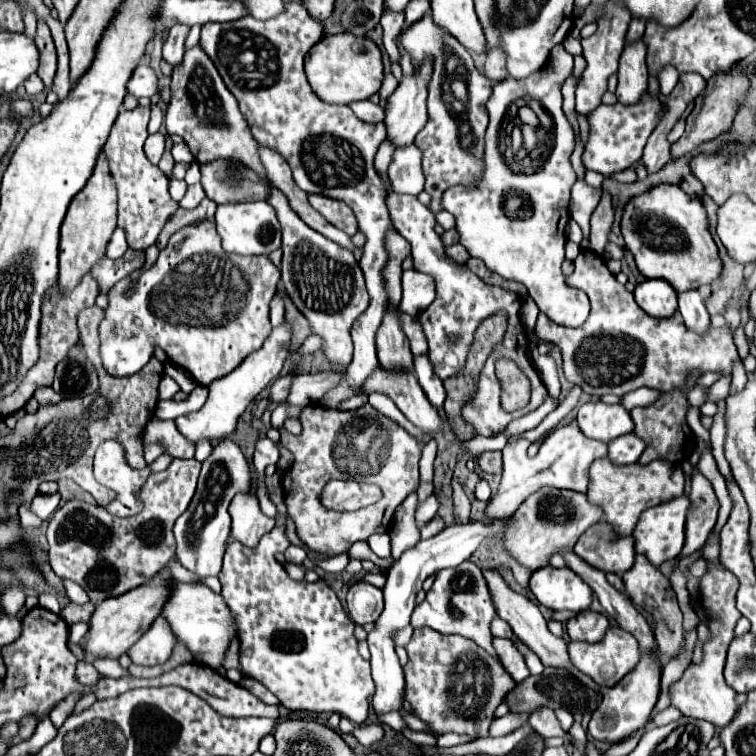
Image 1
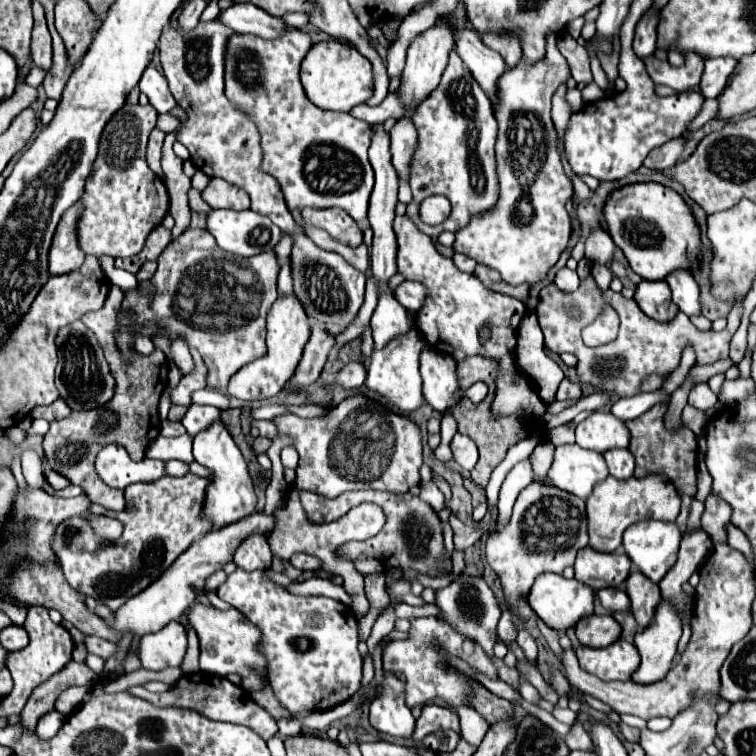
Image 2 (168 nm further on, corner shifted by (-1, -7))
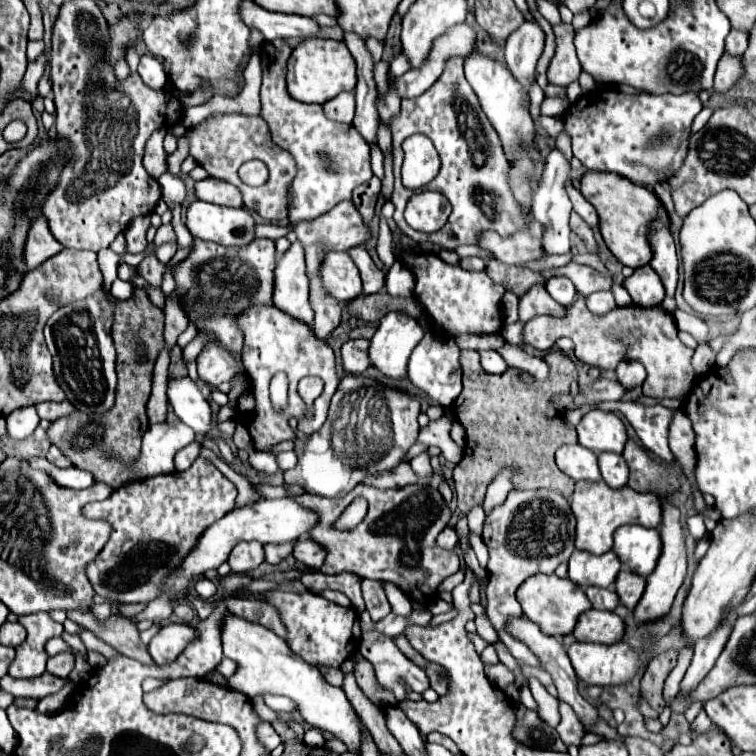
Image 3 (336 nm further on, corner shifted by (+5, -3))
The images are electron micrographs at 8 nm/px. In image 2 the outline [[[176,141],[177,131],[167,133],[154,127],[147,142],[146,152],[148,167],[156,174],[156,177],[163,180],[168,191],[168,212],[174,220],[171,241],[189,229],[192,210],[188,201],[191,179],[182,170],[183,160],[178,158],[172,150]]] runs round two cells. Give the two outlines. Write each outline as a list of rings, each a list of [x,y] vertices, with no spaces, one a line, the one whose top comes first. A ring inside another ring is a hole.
[[[154,127],[147,142],[146,158],[148,167],[150,167],[150,170],[152,170],[160,180],[162,180],[164,176],[163,169],[161,168],[161,156],[166,135],[167,132],[163,132],[163,130]]]
[[[177,131],[167,133],[164,139],[161,156],[163,182],[168,191],[169,209],[174,226],[171,229],[171,241],[181,236],[189,229],[192,207],[189,206],[188,192],[191,179],[182,170],[183,160],[174,154],[173,146],[177,141]]]

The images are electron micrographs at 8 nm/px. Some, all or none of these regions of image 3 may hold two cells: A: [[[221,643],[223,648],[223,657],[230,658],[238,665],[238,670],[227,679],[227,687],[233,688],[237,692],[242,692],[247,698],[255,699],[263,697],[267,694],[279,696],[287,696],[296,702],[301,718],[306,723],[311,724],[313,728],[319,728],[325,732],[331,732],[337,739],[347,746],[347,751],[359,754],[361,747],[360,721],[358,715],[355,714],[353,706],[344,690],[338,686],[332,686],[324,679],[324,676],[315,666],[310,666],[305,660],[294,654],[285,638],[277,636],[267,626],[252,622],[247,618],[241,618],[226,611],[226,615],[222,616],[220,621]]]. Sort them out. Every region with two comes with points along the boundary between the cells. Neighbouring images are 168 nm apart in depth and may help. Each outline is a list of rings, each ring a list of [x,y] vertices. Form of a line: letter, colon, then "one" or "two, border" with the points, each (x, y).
A: one

